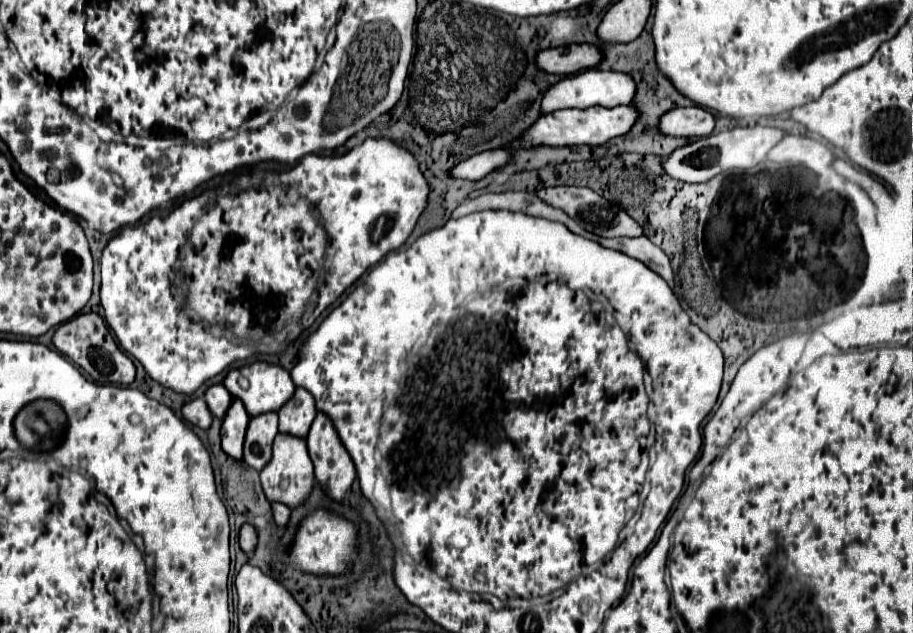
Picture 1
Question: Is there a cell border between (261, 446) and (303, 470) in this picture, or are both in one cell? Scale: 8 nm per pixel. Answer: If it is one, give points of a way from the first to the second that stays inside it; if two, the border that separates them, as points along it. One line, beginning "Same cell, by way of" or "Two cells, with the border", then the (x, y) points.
Two cells, with the border (260, 472), (271, 460), (272, 444), (278, 432)

